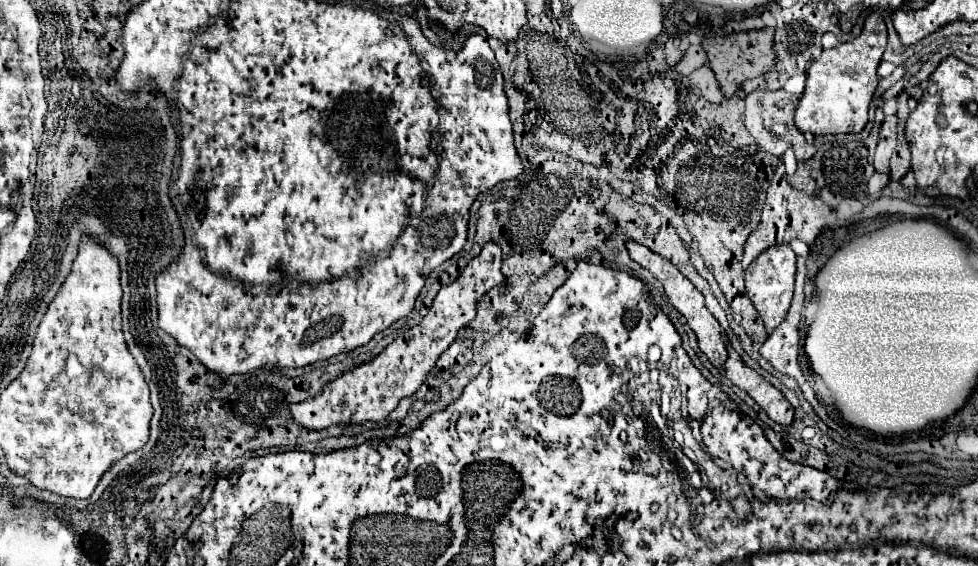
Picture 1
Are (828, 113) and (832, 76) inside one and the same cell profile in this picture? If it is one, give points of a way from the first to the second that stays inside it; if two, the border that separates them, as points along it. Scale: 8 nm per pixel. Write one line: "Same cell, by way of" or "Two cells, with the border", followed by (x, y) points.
Same cell, by way of (828, 95)

